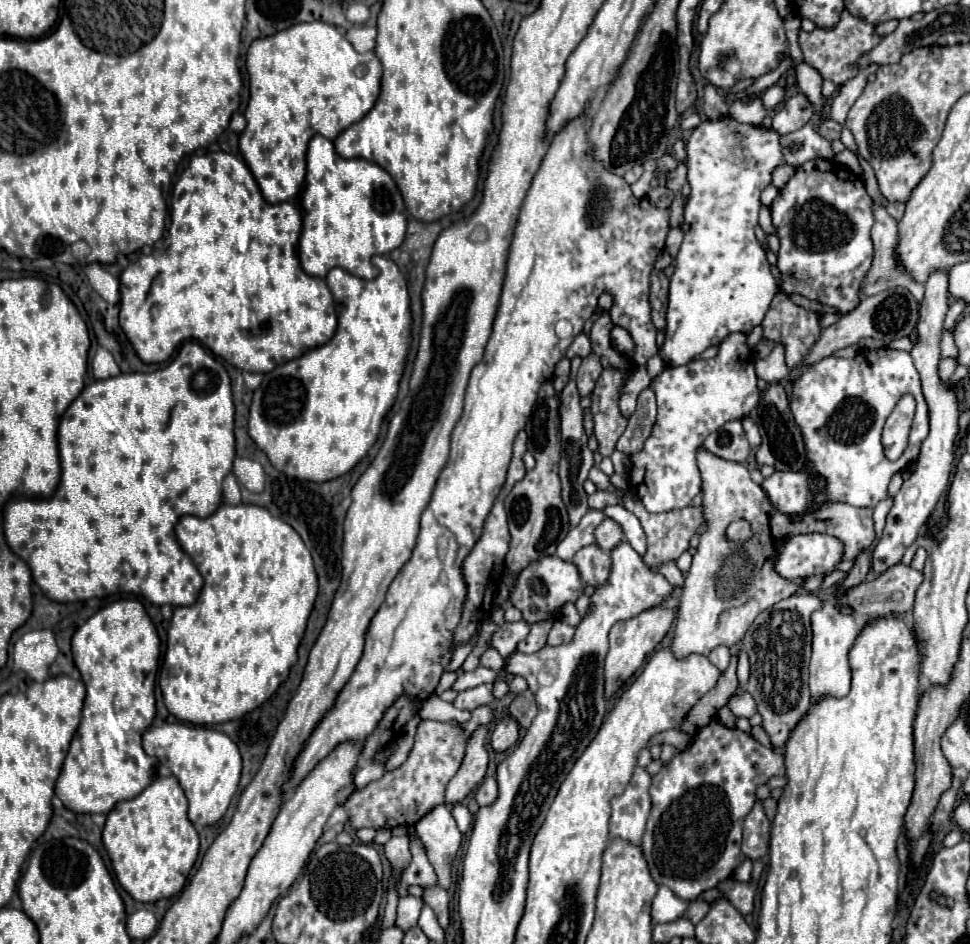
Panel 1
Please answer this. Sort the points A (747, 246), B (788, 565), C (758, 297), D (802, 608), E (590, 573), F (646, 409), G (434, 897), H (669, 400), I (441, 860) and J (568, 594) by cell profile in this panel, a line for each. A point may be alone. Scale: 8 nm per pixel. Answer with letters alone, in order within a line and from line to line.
A C
B
D
E
F
G
H
I
J

